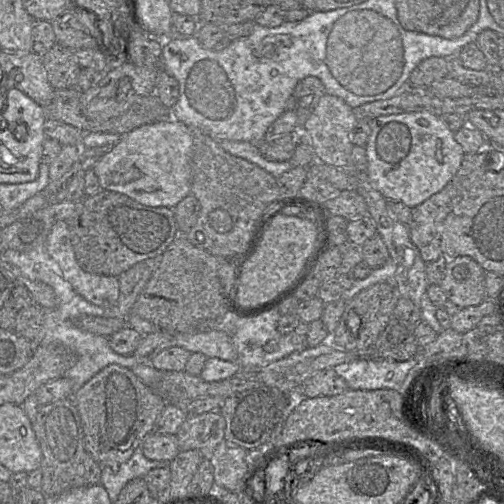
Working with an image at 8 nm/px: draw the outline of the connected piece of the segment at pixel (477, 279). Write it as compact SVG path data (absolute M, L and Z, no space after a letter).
M458 256L447 261L441 287L459 308L475 306L486 300L486 271L473 258Z

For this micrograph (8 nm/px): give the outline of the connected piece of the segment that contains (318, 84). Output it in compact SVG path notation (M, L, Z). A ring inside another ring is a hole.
M308 76L297 83L287 100L285 111L296 115L299 130L310 118L325 94L323 83L314 76Z

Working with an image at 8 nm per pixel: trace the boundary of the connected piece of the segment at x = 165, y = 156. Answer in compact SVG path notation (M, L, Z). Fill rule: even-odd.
M172 117L125 135L93 166L102 190L127 195L149 207L174 208L191 193L193 129Z

